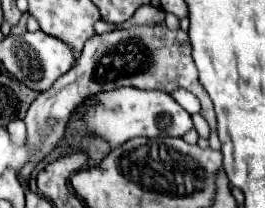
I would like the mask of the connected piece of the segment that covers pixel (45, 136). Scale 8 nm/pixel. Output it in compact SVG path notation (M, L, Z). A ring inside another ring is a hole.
M165 24L125 26L109 34L93 36L85 44L85 50L81 52L81 58L75 62L75 66L67 74L63 74L47 92L41 92L33 100L25 116L27 148L45 148L43 152L47 152L47 148L51 148L51 144L55 144L55 140L63 136L63 124L67 124L71 112L79 108L83 100L89 100L99 92L111 92L123 86L141 88L141 90L163 90L163 92L185 88L199 98L201 102L199 114L207 120L209 128L215 130L213 102L197 78L197 68L191 58L191 44L187 32L183 30L173 32ZM49 118L55 118L55 128L47 124Z

